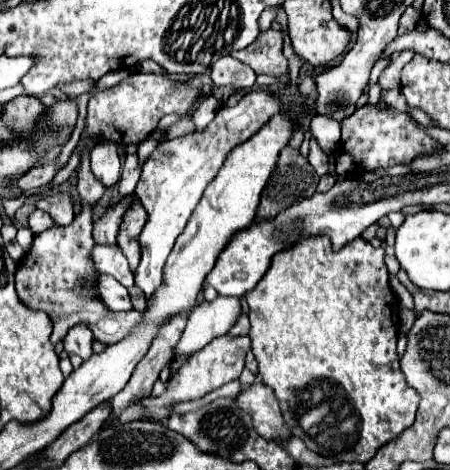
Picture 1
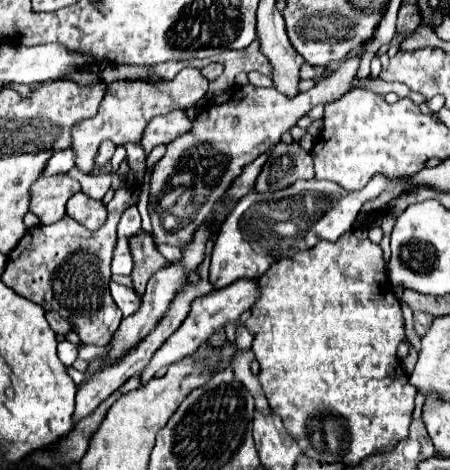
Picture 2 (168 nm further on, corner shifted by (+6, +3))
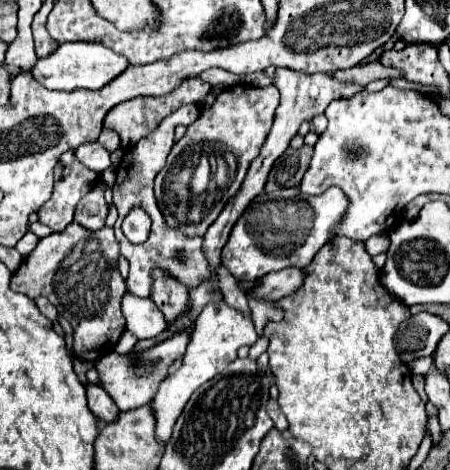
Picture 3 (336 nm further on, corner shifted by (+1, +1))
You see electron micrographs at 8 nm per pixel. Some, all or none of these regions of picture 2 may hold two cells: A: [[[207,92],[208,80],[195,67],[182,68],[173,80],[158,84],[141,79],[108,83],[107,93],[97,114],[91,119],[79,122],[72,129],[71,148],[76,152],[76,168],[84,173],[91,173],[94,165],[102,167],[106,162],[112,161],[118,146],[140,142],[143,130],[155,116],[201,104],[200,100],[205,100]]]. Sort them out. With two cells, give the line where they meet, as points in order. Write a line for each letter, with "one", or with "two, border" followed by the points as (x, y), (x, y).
A: two, border (117, 146), (110, 139), (104, 139), (93, 156), (94, 164)

